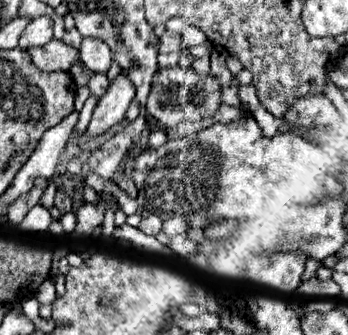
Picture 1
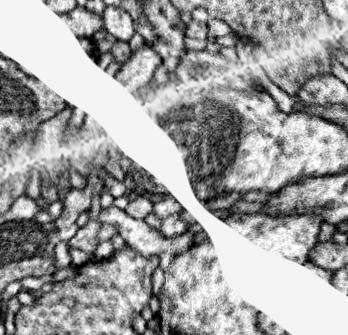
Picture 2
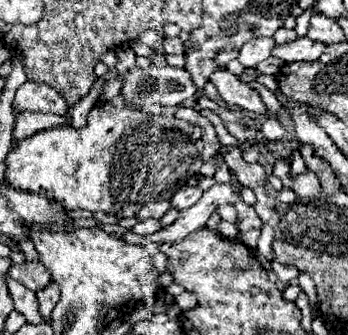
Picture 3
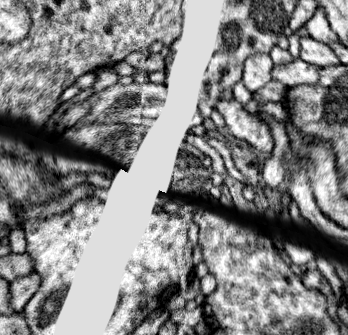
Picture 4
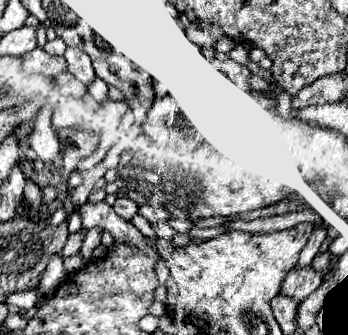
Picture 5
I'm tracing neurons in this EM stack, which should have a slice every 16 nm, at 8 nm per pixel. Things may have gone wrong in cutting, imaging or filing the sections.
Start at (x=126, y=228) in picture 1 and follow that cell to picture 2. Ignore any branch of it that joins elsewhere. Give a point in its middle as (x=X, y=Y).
(x=135, y=234)

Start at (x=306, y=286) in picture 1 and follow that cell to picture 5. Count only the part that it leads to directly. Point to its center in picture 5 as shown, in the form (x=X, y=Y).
(x=300, y=286)

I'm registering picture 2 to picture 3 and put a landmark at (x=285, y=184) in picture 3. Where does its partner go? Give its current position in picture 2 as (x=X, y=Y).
(x=47, y=208)

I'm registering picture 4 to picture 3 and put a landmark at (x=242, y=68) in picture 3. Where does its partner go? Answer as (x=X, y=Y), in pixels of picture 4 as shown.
(x=248, y=94)

